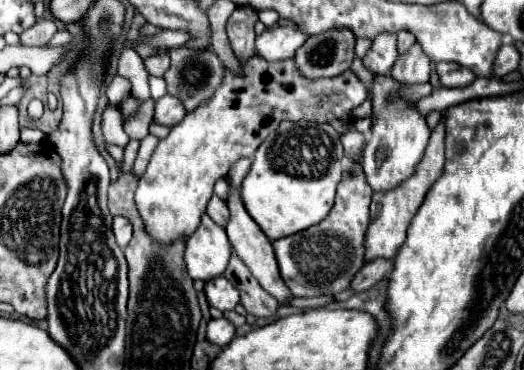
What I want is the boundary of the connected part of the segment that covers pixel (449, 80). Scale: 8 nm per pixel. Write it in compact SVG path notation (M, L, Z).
M438 63L436 71L438 71L440 83L444 87L466 87L476 79L476 75L472 71L460 67L460 65L452 65L452 63Z

